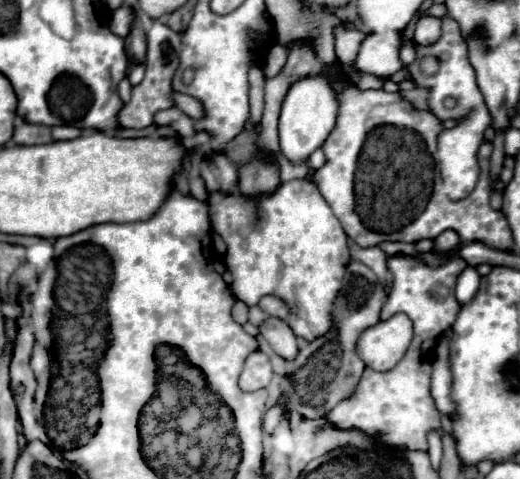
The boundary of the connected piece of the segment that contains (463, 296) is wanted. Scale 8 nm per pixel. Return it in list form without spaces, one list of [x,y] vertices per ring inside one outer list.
[[[467,266],[465,270],[463,270],[463,274],[459,276],[459,280],[457,280],[457,288],[455,288],[455,294],[457,294],[457,300],[459,300],[459,304],[467,304],[475,294],[477,294],[477,290],[479,290],[479,274],[477,274],[477,270],[475,268],[471,268],[471,266]]]

